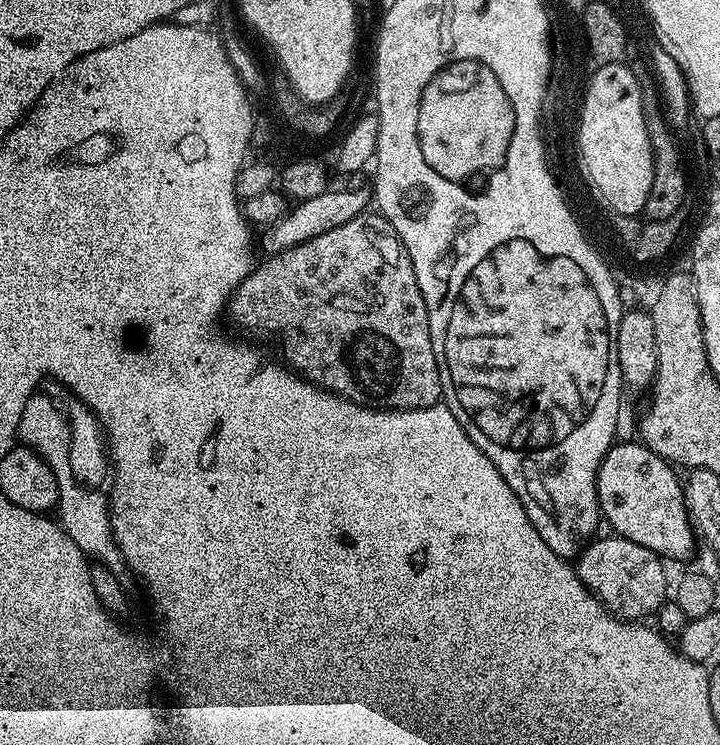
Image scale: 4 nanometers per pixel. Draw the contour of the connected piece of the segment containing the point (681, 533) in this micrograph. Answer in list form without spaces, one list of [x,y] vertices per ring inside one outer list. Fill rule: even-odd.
[[[642,442],[620,443],[613,443],[596,475],[601,517],[615,535],[646,546],[665,561],[686,559],[695,550],[698,536],[688,516],[684,485],[681,477],[676,477],[677,469]]]

